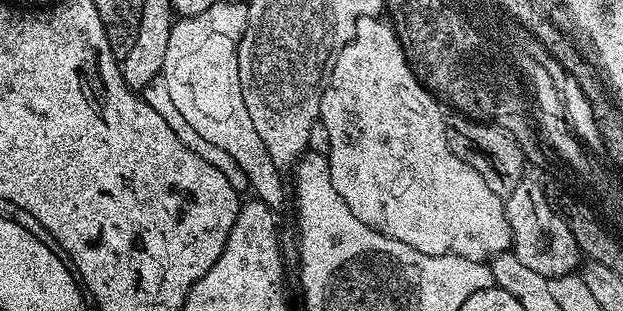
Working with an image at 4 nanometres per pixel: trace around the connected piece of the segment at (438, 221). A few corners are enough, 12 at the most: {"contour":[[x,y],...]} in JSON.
{"contour":[[360,17],[319,111],[331,182],[425,255],[511,249],[390,24]]}

